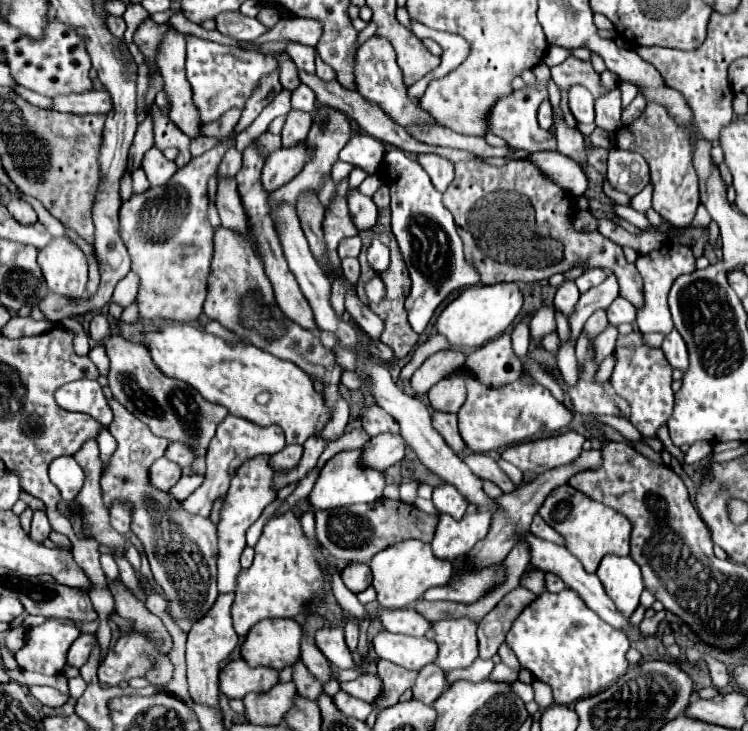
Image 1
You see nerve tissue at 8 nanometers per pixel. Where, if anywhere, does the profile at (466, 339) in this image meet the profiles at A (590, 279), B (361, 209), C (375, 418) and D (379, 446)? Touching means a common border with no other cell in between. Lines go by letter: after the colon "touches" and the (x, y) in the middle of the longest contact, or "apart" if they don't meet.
A: apart
B: apart
C: apart
D: apart

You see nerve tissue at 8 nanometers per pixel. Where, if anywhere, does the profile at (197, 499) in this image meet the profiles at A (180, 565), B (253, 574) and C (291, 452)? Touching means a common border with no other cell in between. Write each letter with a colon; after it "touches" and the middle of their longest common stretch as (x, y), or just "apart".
A: touches (185, 509)
B: apart
C: touches (279, 451)

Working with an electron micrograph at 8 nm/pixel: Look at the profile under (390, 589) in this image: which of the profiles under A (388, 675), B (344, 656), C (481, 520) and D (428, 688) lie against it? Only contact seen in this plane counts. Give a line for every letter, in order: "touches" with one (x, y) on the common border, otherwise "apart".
A: apart
B: apart
C: touches (438, 556)
D: apart

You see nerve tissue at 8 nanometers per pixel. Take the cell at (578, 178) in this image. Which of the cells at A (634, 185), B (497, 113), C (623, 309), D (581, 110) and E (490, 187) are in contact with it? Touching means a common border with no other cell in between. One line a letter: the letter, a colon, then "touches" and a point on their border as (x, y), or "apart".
A: apart
B: touches (541, 150)
C: apart
D: apart
E: touches (547, 176)

